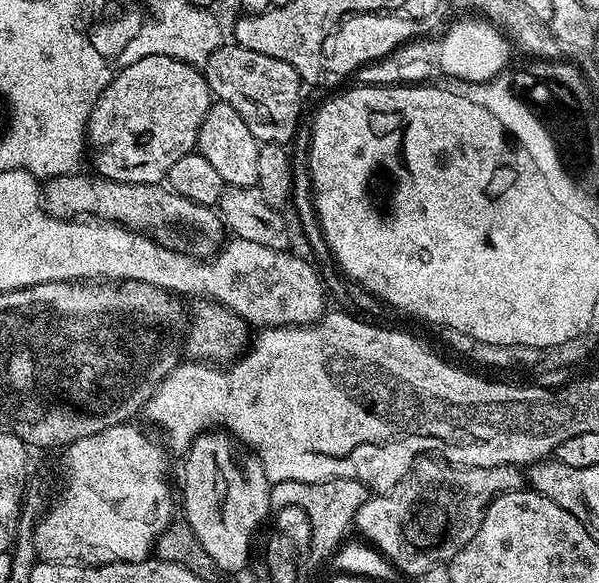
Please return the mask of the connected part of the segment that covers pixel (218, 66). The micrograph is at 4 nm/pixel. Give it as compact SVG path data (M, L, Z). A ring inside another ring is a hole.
M224 43L214 51L214 55L210 55L208 62L202 66L202 72L212 89L213 98L234 107L234 111L238 111L238 115L246 119L246 127L250 127L257 141L272 142L282 146L289 144L288 140L295 135L296 128L300 125L300 89L302 90L298 71L294 71L290 63L282 63L282 59L262 55L262 51L250 51L235 43L229 45Z

